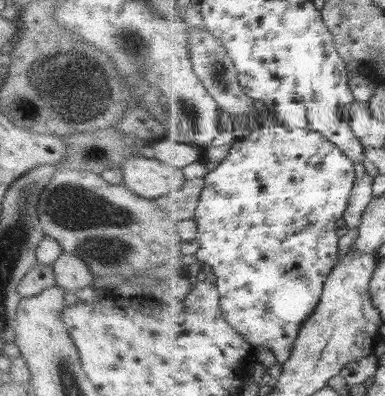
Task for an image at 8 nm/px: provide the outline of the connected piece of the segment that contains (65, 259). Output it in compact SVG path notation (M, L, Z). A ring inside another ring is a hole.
M62 253L53 262L52 270L56 286L66 294L75 294L77 289L91 284L94 278L86 263L77 255Z

